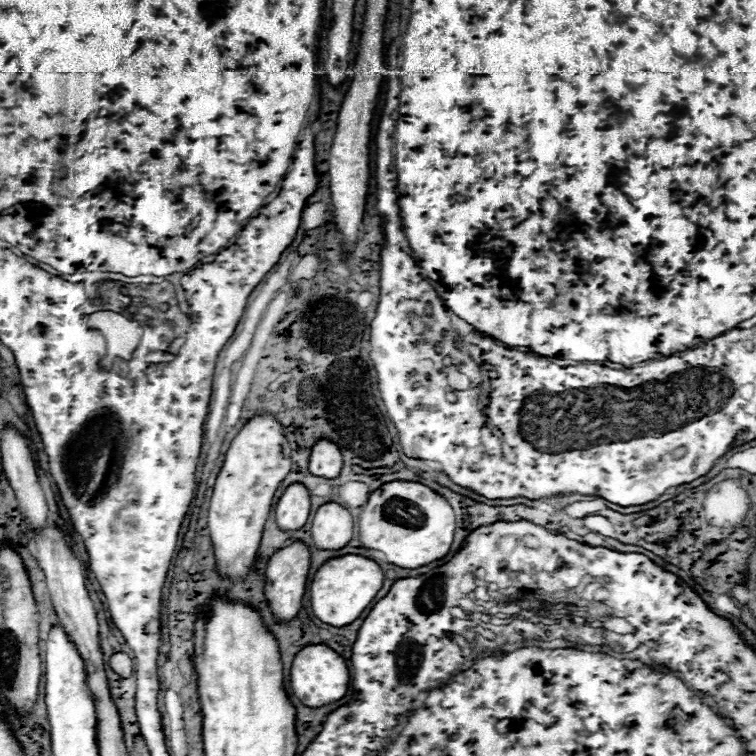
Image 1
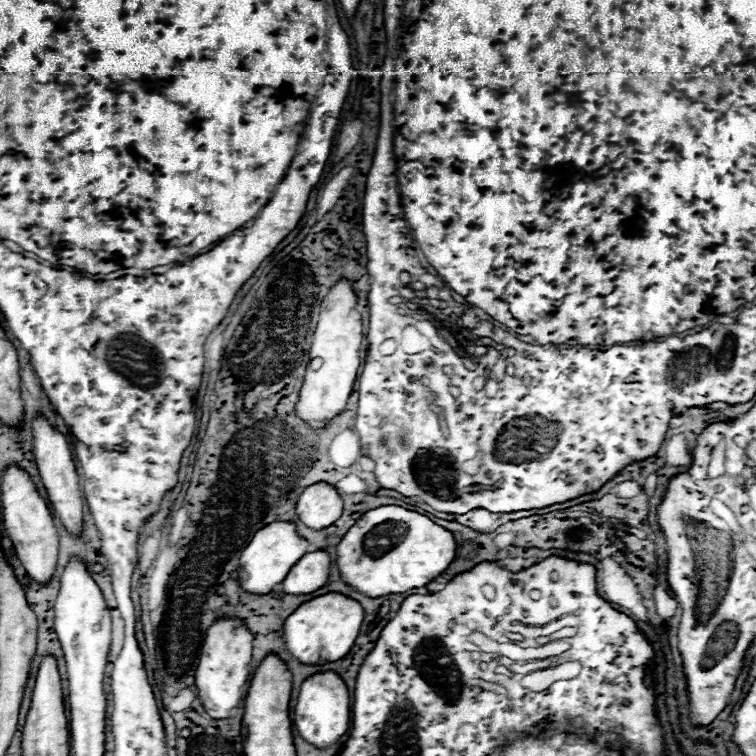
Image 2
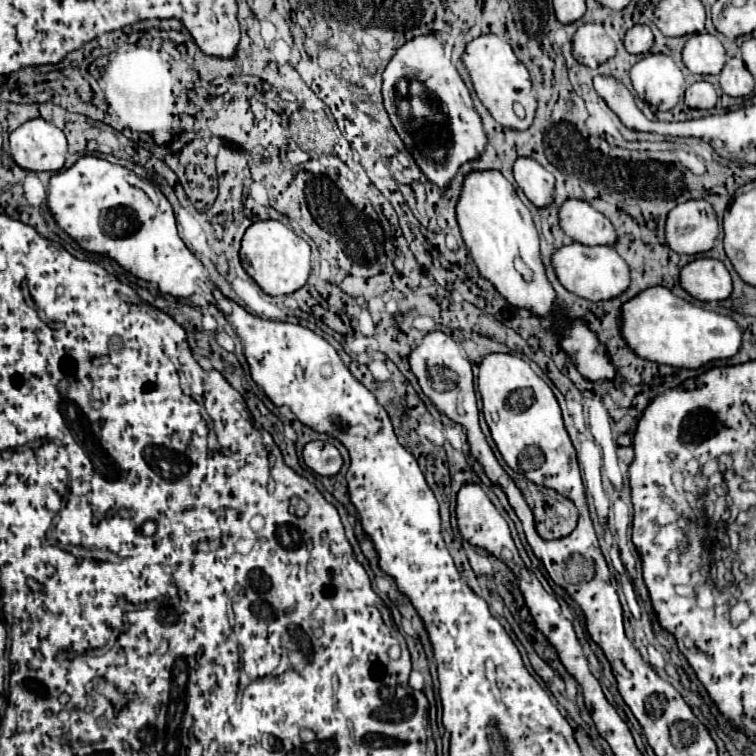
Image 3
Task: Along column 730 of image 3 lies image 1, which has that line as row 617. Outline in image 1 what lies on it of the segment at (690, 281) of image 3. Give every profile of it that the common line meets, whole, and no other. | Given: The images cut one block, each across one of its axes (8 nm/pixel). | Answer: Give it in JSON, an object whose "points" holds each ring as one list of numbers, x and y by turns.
{"points":[[296,540,280,550,276,550,266,566,266,598,268,598,268,606,270,610,280,618,280,620,290,620,298,614,298,610,302,608,302,598,306,592,306,580,308,580,308,572,310,572,310,562,312,562,312,552,308,548,308,544]]}

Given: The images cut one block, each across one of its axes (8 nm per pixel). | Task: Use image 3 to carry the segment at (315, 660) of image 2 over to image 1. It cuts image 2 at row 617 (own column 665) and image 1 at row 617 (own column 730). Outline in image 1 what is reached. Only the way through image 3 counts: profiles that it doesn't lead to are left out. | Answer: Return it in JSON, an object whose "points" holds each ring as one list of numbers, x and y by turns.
{"points":[[344,554,338,558,330,558,318,568,318,572,312,578,312,584,310,584,312,610,326,624,332,624,338,628,344,624,350,624,362,614,362,610,378,594,378,590,382,588,382,580,384,580,382,568,370,558,364,558,358,554]]}

